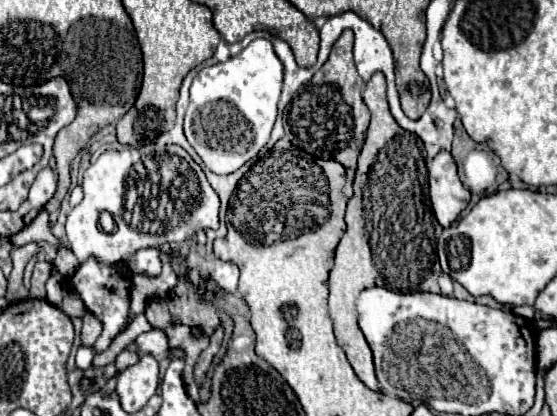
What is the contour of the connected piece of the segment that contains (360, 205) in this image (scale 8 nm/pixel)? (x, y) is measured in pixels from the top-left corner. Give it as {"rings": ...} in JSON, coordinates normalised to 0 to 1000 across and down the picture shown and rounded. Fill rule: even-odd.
{"rings":[[[686,173],[671,178],[650,221],[654,250],[668,269],[657,341],[643,375],[643,409],[636,428],[636,471],[621,500],[621,558],[603,596],[600,644],[592,649],[592,764],[610,837],[621,846],[639,904],[671,942],[682,942],[668,841],[639,774],[639,716],[654,692],[693,688],[707,702],[790,702],[786,663],[794,659],[783,615],[783,548],[776,514],[761,510],[761,476],[747,428],[750,332],[725,317],[697,264],[693,188]]]}

